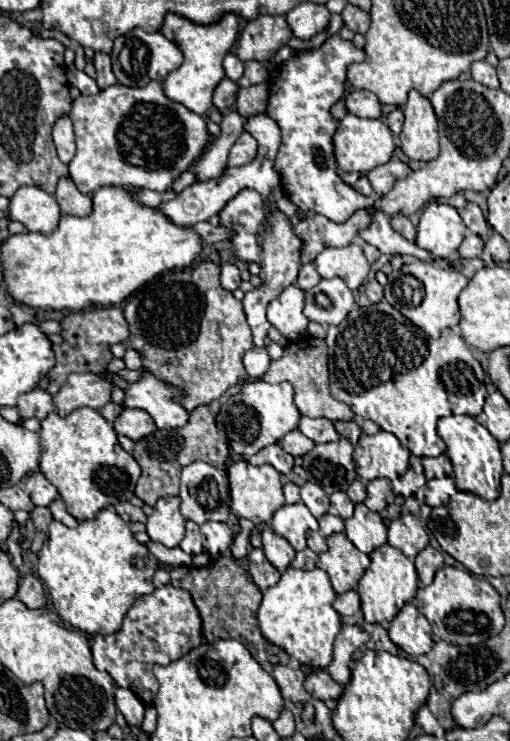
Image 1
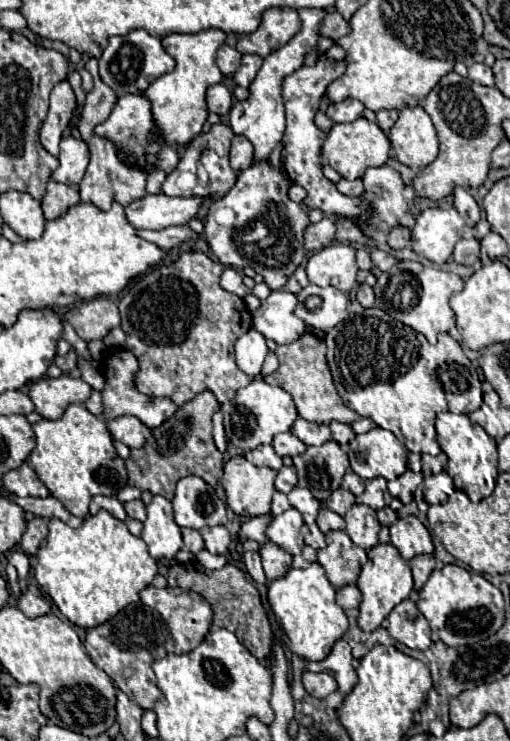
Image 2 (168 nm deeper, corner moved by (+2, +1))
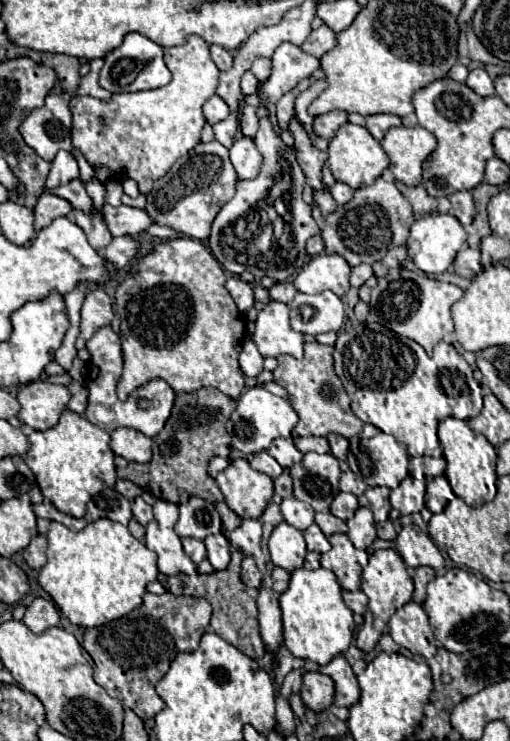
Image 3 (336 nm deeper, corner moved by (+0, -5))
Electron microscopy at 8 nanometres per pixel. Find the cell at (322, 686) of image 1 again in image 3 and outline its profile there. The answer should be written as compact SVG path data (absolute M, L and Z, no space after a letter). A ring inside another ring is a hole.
M306 672L300 696L310 710L326 710L334 700L334 682L326 674Z

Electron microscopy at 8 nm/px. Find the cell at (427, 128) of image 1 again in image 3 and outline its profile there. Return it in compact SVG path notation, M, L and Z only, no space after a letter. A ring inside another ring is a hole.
M400 124L388 130L380 144L390 158L390 170L394 172L396 180L404 182L406 186L416 186L422 182L422 162L438 146L434 134L420 124Z

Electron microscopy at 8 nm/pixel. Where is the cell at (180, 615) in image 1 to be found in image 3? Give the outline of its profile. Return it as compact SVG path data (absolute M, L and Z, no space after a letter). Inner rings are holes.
M146 592L140 608L114 622L86 630L82 646L96 664L96 683L105 688L110 696L122 700L142 720L154 718L164 708L164 702L156 694L154 686L168 672L170 662L178 654L176 640L180 640L180 636L182 640L194 640L196 650L210 624L210 616L212 606L204 598L178 598L170 592L158 596Z

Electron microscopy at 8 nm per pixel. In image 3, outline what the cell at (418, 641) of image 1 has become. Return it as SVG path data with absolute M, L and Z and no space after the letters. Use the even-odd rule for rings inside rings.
M408 602L396 610L388 622L388 630L394 642L408 648L412 654L420 654L424 658L432 658L436 654L434 634L420 604Z

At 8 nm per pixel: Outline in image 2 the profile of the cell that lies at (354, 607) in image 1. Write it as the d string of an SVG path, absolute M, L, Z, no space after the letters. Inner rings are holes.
M344 586L336 590L336 602L344 608L344 610L352 610L358 608L362 602L362 592L358 590L358 586Z

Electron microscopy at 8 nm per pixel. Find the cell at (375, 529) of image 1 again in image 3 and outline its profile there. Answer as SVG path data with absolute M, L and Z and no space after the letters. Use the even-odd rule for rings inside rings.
M358 508L356 514L346 524L348 524L348 538L352 540L354 548L366 550L376 540L376 522L368 508Z

